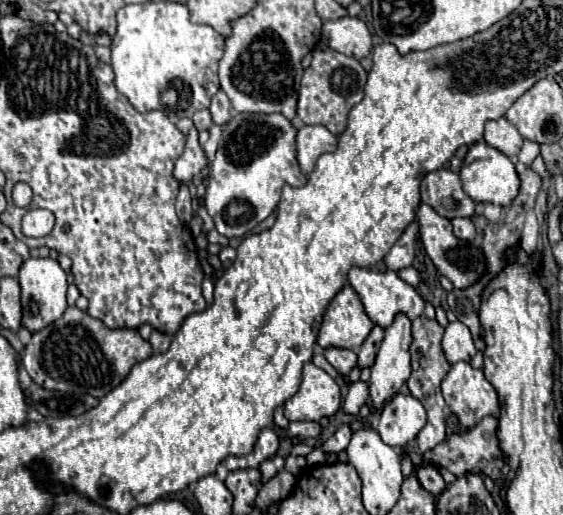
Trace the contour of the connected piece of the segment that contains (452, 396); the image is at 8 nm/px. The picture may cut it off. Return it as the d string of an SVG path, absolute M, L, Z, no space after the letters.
M466 361L452 365L442 381L442 395L462 429L474 427L486 415L498 417L500 401L496 389L486 381L482 369L474 369Z

